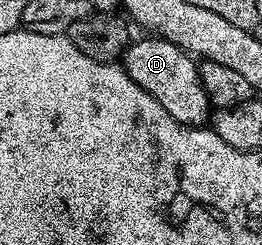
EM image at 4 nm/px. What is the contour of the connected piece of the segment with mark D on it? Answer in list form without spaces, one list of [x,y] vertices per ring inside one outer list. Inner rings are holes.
[[[147,35],[142,39],[146,40],[135,39],[120,57],[128,78],[152,94],[152,98],[156,98],[156,102],[160,102],[160,106],[164,106],[164,110],[176,118],[176,122],[191,126],[205,125],[211,119],[212,105],[210,95],[204,90],[204,82],[200,82],[199,61],[183,48],[159,36]]]

